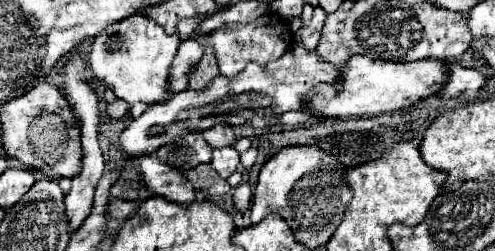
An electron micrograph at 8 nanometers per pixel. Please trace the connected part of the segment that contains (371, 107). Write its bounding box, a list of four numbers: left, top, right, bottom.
[308,57,448,119]

